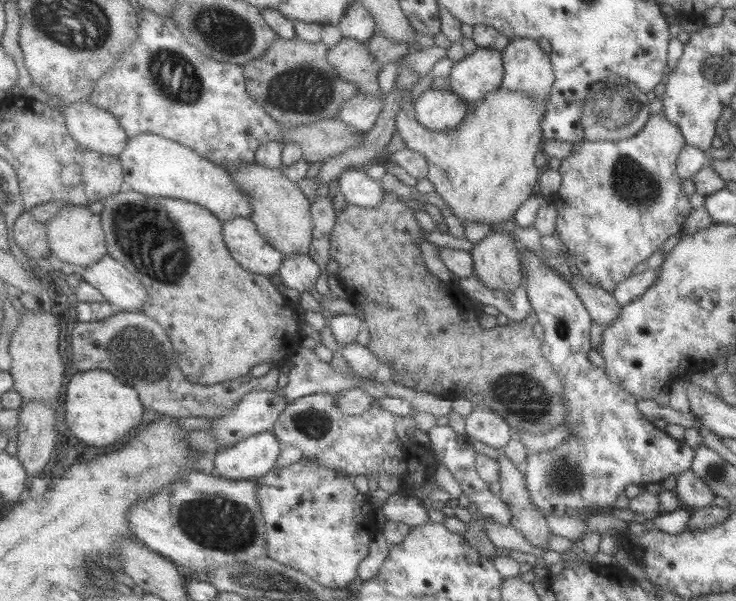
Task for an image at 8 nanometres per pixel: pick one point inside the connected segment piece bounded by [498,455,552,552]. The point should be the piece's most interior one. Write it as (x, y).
(525, 516)

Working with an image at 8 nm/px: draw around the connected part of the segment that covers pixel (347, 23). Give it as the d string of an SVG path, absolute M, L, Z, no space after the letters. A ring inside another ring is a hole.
M356 1L340 24L345 38L370 42L378 31L378 21L372 10L368 10L362 2Z

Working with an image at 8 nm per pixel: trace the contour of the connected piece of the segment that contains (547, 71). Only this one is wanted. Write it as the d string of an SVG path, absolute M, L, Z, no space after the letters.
M516 38L503 50L503 68L506 73L501 88L514 92L525 92L535 100L549 100L555 75L549 53L544 52L536 39Z

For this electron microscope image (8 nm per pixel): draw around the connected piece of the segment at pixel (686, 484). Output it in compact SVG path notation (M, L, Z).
M691 469L677 477L676 489L672 492L680 500L681 505L693 510L714 505L716 496L708 484L705 484Z

